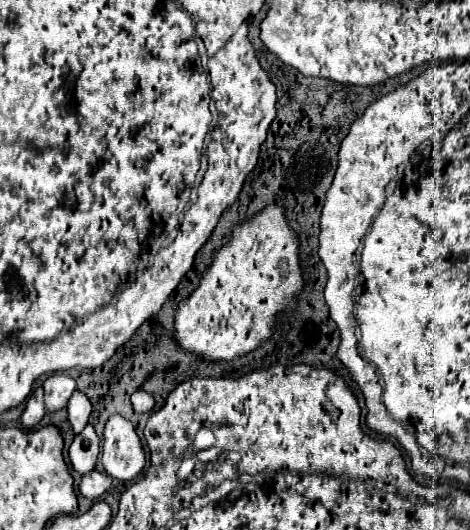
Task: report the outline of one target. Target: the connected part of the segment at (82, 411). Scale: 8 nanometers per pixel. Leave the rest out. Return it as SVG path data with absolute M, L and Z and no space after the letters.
M76 390L72 394L72 398L68 400L68 420L70 420L70 424L72 424L72 428L74 428L76 434L80 434L80 430L88 424L90 412L92 412L90 400L86 398L86 394L82 394L82 392Z

